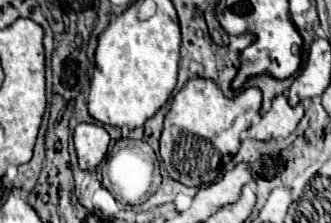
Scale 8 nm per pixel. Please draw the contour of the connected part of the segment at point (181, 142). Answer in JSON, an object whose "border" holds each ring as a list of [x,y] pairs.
{"border":[[[189,80],[171,102],[161,134],[161,158],[169,176],[185,186],[207,186],[215,182],[223,166],[237,154],[241,132],[247,130],[261,110],[259,88],[245,88],[237,96],[227,98],[213,80]]]}

